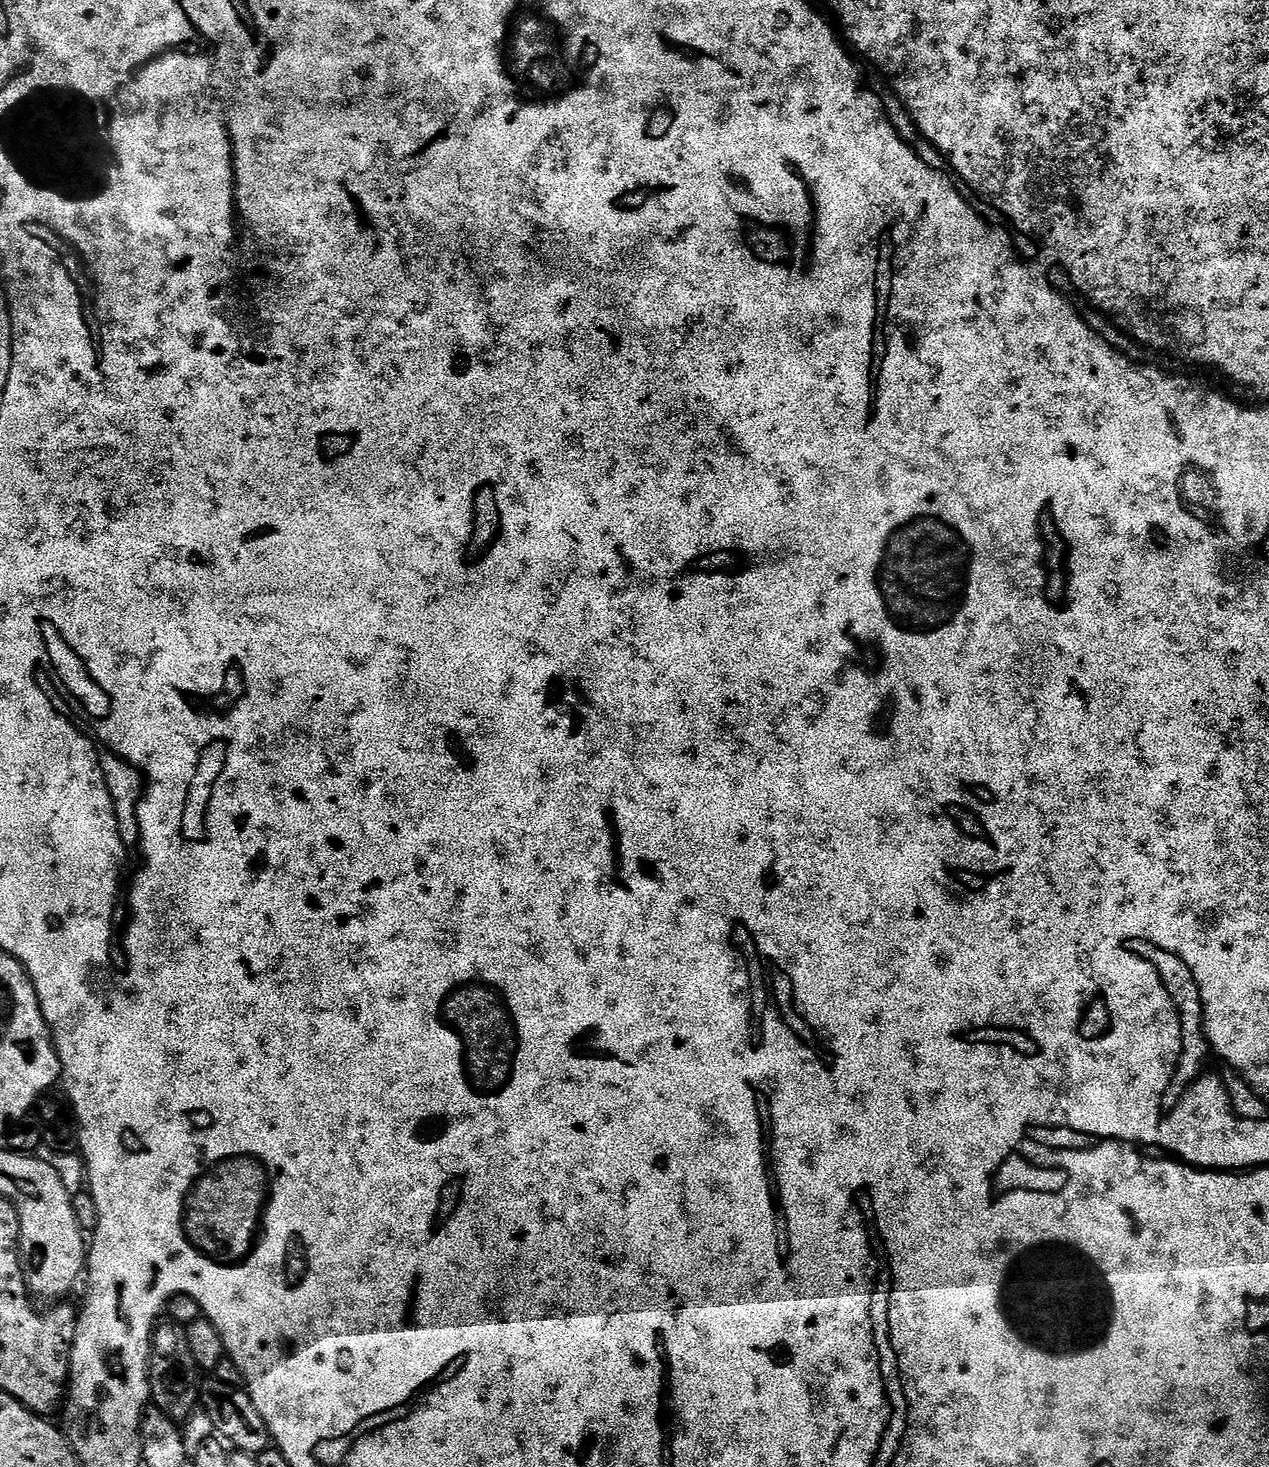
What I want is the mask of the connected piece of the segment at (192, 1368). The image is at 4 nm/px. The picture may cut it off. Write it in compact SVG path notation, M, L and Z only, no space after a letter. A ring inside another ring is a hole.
M164 1318L152 1329L152 1351L148 1358L148 1395L151 1403L171 1420L185 1422L200 1404L202 1370L194 1362L185 1325Z

